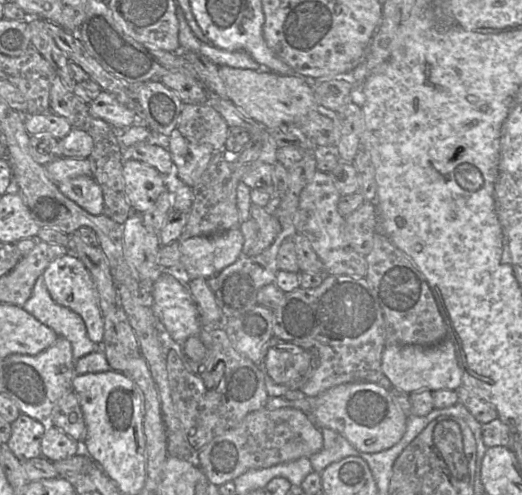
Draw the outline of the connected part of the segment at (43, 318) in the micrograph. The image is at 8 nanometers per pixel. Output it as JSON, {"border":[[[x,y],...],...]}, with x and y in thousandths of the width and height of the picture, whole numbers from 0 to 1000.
{"border":[[[79,560],[69,568],[57,602],[42,622],[100,665],[113,681],[123,681],[136,693],[142,735],[167,715],[193,709],[193,697],[176,691],[169,681],[155,638],[109,614]]]}

